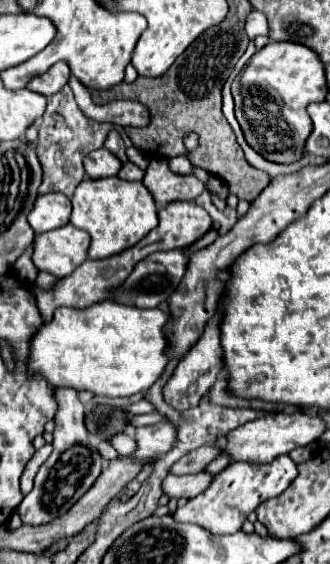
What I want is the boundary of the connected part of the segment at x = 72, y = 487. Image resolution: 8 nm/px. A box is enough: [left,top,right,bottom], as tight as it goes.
[17,388,101,526]

